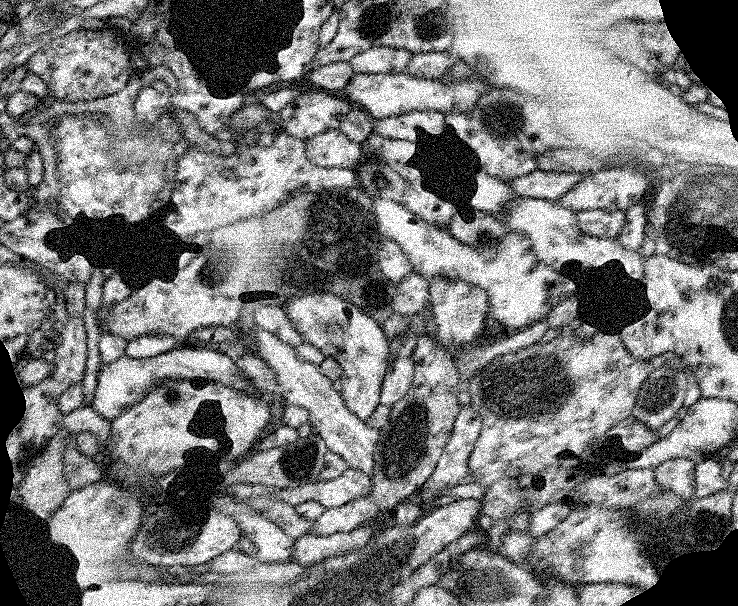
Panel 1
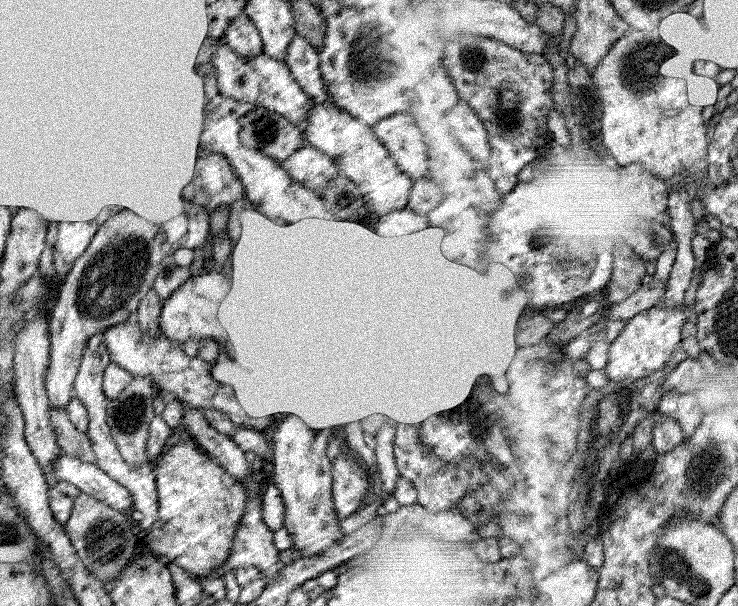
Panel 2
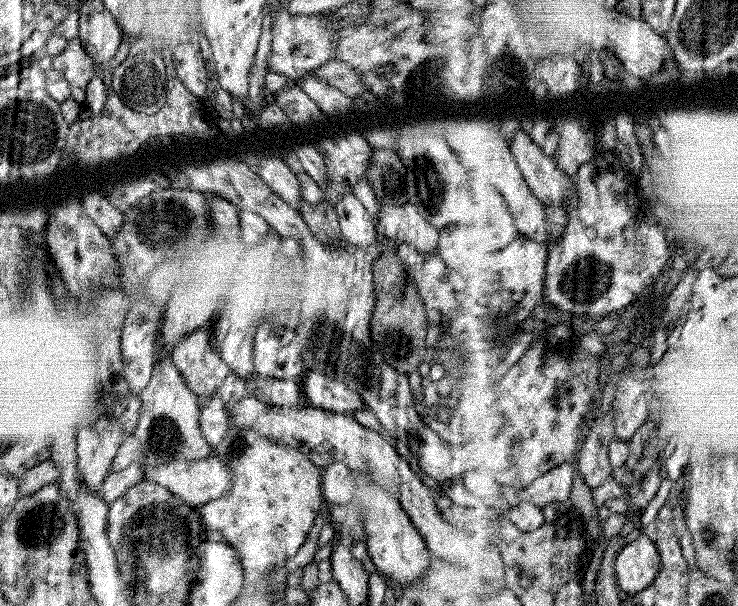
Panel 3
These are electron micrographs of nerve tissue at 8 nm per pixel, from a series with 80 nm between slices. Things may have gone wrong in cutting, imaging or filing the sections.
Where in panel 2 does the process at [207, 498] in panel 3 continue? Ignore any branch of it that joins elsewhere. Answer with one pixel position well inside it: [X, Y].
[91, 481]

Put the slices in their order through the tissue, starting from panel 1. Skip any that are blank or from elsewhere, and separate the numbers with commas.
1, 2, 3

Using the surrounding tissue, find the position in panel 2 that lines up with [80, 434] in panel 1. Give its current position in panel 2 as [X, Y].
[220, 588]

